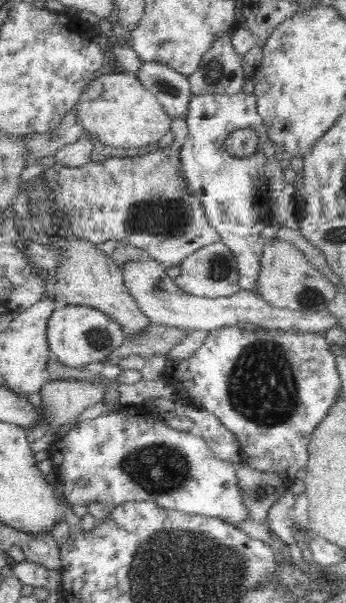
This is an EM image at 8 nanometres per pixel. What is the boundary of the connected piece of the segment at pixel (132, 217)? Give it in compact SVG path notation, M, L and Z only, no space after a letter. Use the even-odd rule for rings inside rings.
M176 116L171 123L174 134L172 145L146 153L146 157L110 157L102 162L88 162L80 167L68 167L55 163L45 168L43 175L54 191L54 205L68 216L74 236L99 244L106 240L128 240L136 247L148 251L149 257L165 266L181 265L192 252L220 241L218 232L208 223L201 201L194 195L186 195L188 188L181 171L179 151L187 134L187 116Z

